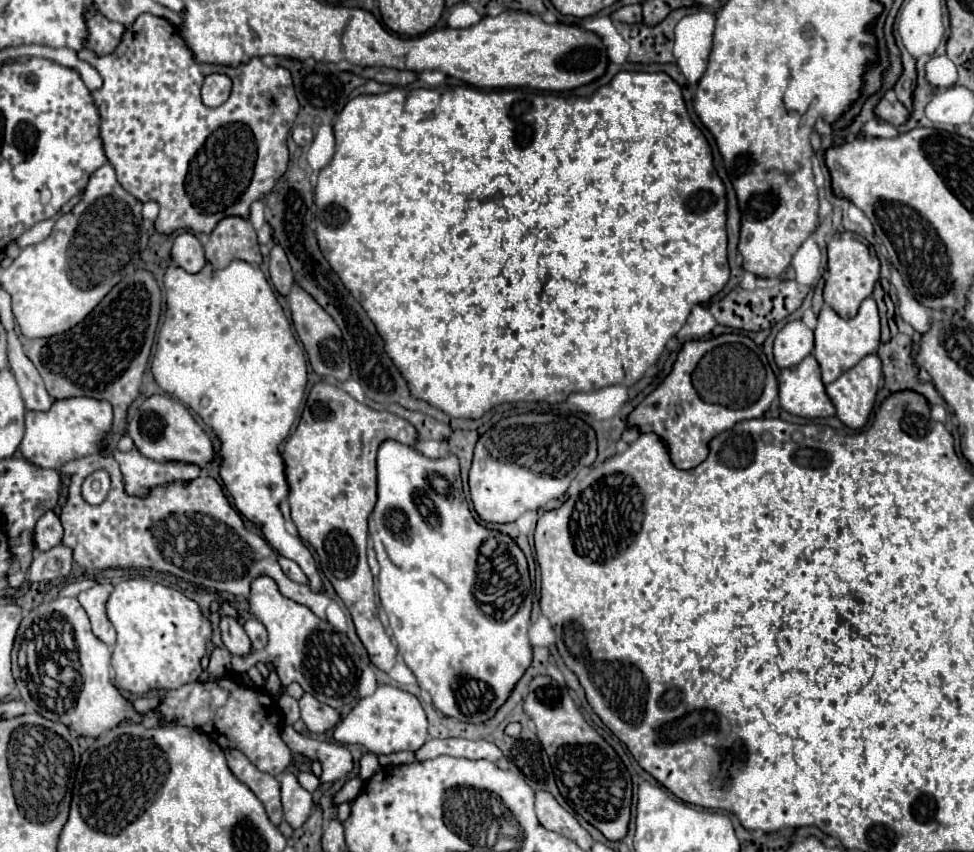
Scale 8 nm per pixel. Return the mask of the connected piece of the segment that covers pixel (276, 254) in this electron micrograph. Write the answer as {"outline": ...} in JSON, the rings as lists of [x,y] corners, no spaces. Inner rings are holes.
{"outline":[[[274,245],[270,249],[270,281],[282,295],[288,295],[288,291],[294,283],[288,257],[280,245]]]}

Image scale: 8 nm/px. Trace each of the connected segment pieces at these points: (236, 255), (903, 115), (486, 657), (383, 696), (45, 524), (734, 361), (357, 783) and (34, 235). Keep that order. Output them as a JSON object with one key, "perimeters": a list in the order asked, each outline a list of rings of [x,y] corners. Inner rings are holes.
{"perimeters":[[[[244,217],[220,219],[204,245],[204,253],[216,269],[224,269],[232,259],[242,259],[256,265],[262,263],[256,231],[250,219]]],[[[882,99],[878,103],[878,107],[876,107],[876,115],[878,115],[878,119],[888,121],[892,125],[904,125],[908,121],[908,117],[910,117],[910,111],[900,101],[890,103],[890,101]]],[[[386,439],[382,441],[382,445],[378,447],[378,457],[376,457],[376,467],[378,467],[378,501],[376,507],[372,511],[372,515],[368,517],[368,533],[374,541],[374,551],[376,551],[376,559],[380,563],[380,575],[378,575],[378,595],[380,595],[380,603],[388,615],[388,623],[390,629],[394,633],[394,639],[398,643],[398,651],[402,655],[402,659],[406,661],[406,665],[412,669],[412,673],[418,679],[418,685],[428,691],[432,695],[434,707],[450,717],[456,717],[458,721],[464,723],[482,723],[488,721],[490,717],[494,717],[494,713],[498,711],[498,707],[508,699],[510,691],[514,689],[514,685],[518,683],[518,679],[522,677],[522,673],[528,669],[530,661],[532,661],[532,647],[528,641],[528,625],[530,625],[530,609],[532,609],[532,593],[530,593],[530,575],[528,575],[528,563],[526,557],[522,553],[522,549],[514,543],[512,537],[508,537],[502,531],[490,529],[490,527],[482,527],[470,513],[470,507],[466,503],[464,491],[462,491],[462,481],[460,481],[460,464],[456,455],[448,455],[444,459],[430,459],[426,455],[422,455],[418,449]],[[428,473],[440,473],[450,481],[450,495],[440,495],[430,487],[428,481]]],[[[380,685],[374,695],[360,699],[360,703],[334,727],[334,739],[344,745],[362,745],[372,753],[394,753],[410,751],[424,745],[428,739],[428,721],[420,701],[400,689],[390,685]]],[[[48,511],[44,513],[38,523],[36,523],[36,529],[34,529],[34,541],[36,541],[36,547],[40,551],[48,551],[56,545],[62,543],[62,523],[58,519],[58,515],[54,511]]],[[[740,333],[720,335],[708,341],[688,341],[678,353],[672,373],[654,389],[628,417],[628,425],[638,425],[642,433],[658,433],[670,447],[672,463],[678,469],[692,469],[706,459],[708,441],[718,433],[732,429],[738,421],[762,417],[770,403],[778,397],[778,379],[770,371],[768,359],[760,345]]],[[[350,779],[350,781],[336,793],[334,801],[340,805],[340,803],[344,803],[344,801],[352,801],[352,799],[356,799],[356,795],[358,795],[360,789],[362,789],[362,785],[364,785],[362,779]]],[[[46,219],[46,221],[40,221],[40,223],[36,223],[34,227],[30,227],[22,237],[18,237],[18,245],[20,247],[26,247],[26,245],[34,245],[34,243],[40,243],[40,241],[44,241],[48,235],[50,235],[50,231],[52,231],[52,227],[54,227],[54,219]]]]}

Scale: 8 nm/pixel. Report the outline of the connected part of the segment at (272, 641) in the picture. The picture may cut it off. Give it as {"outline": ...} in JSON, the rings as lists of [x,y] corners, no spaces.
{"outline":[[[260,575],[250,585],[250,613],[266,627],[268,645],[262,651],[254,651],[250,657],[232,657],[234,671],[248,671],[256,661],[274,665],[280,677],[282,691],[290,683],[300,683],[304,691],[312,693],[318,701],[340,709],[352,703],[358,695],[358,667],[352,641],[334,629],[328,621],[316,617],[306,605],[300,605],[284,597],[276,581],[268,575]]]}

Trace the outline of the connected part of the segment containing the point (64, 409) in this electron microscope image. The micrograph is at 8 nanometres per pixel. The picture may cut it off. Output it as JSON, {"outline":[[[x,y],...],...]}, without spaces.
{"outline":[[[94,397],[56,399],[48,411],[26,411],[26,431],[20,441],[22,455],[44,469],[58,469],[70,459],[82,459],[98,451],[112,429],[112,405]]]}

